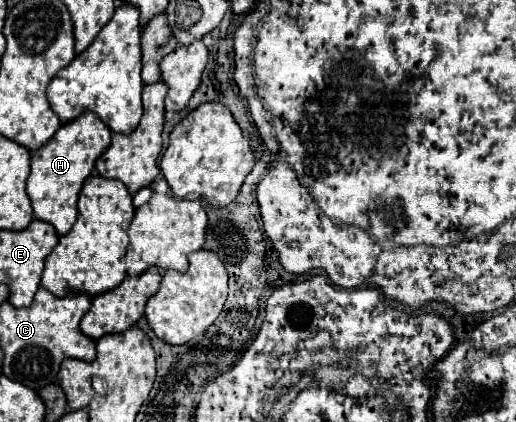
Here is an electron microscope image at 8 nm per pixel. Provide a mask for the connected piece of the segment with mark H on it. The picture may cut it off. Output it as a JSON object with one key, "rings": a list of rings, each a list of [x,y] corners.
{"rings":[[[84,112],[84,116],[64,124],[48,144],[32,152],[26,192],[34,208],[34,218],[52,224],[58,236],[64,236],[76,222],[78,194],[86,178],[92,174],[98,156],[108,148],[110,136],[112,132],[108,132],[108,126],[104,126],[96,114]]]}

